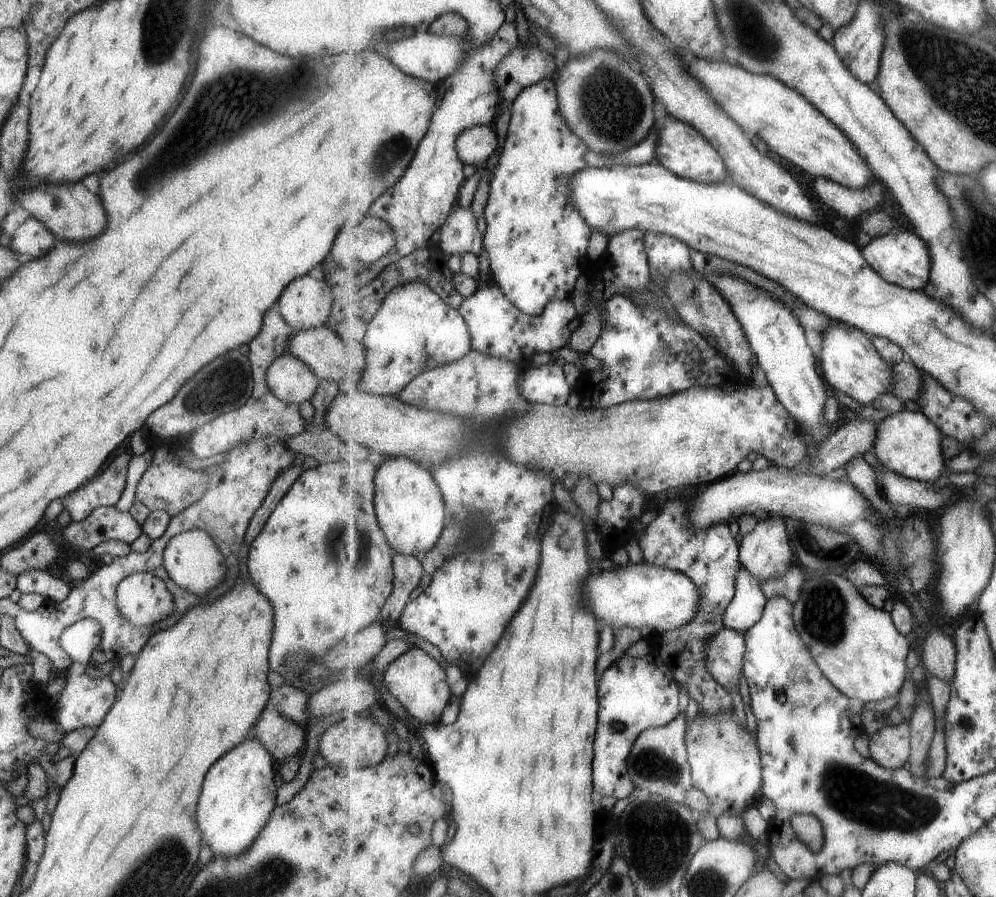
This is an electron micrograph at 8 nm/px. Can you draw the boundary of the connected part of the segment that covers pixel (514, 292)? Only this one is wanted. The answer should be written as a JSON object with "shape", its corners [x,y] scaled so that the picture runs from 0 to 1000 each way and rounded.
{"shape":[[[547,87],[538,94],[532,95],[523,103],[522,107],[515,114],[515,133],[512,135],[512,143],[509,149],[509,156],[505,163],[501,182],[496,188],[495,200],[493,201],[493,214],[487,233],[487,242],[490,244],[491,253],[487,260],[487,276],[493,283],[493,298],[499,308],[500,314],[503,317],[505,324],[509,331],[522,342],[522,346],[529,348],[534,352],[542,352],[553,334],[562,334],[574,332],[576,323],[578,323],[578,314],[582,310],[582,305],[591,303],[590,276],[592,276],[592,268],[594,268],[594,252],[584,241],[581,232],[577,229],[577,223],[573,222],[573,212],[571,204],[581,192],[588,190],[588,172],[592,169],[591,161],[571,139],[567,129],[563,124],[563,114],[561,111],[561,103],[559,91],[556,87]]]}

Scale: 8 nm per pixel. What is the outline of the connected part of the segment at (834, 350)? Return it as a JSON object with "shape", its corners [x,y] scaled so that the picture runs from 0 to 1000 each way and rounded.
{"shape":[[[835,356],[835,361],[824,375],[826,379],[823,399],[830,425],[842,437],[848,438],[868,453],[874,453],[884,439],[895,438],[898,428],[896,407],[888,401],[878,380],[869,375],[869,369]]]}

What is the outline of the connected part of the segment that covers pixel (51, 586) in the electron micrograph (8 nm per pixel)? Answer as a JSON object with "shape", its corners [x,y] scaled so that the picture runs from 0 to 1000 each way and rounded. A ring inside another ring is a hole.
{"shape":[[[31,635],[17,642],[17,656],[21,662],[38,661],[41,662],[46,670],[51,671],[63,670],[71,656],[68,649],[64,649],[62,644],[52,642],[47,637]]]}

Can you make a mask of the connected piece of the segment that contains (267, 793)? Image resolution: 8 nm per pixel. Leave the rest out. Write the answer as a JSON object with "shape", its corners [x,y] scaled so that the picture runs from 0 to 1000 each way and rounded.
{"shape":[[[253,816],[209,858],[199,894],[199,919],[205,940],[216,952],[231,957],[248,949],[256,939],[278,897],[278,877],[274,871],[278,863],[277,853],[272,838]]]}

